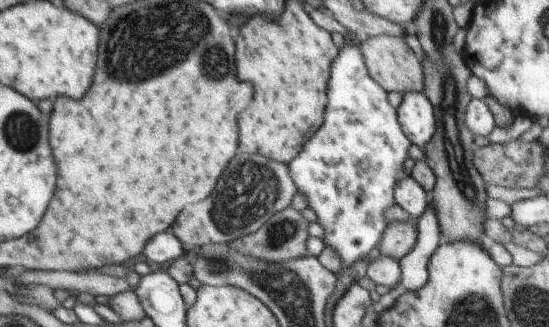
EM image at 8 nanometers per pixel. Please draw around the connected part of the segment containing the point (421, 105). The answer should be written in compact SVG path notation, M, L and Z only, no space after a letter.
M407 92L397 113L402 132L412 144L424 149L436 132L436 119L430 101L421 92Z

